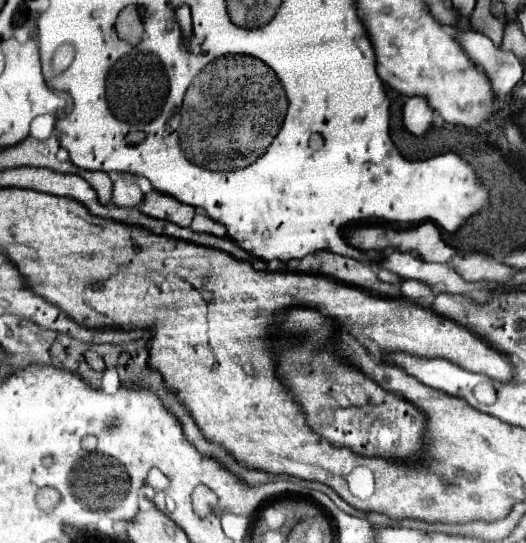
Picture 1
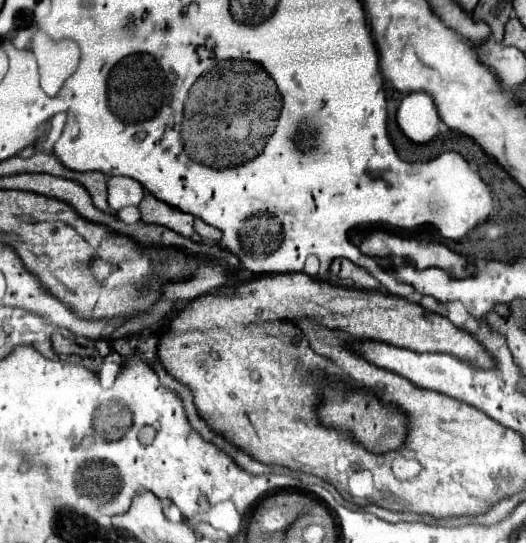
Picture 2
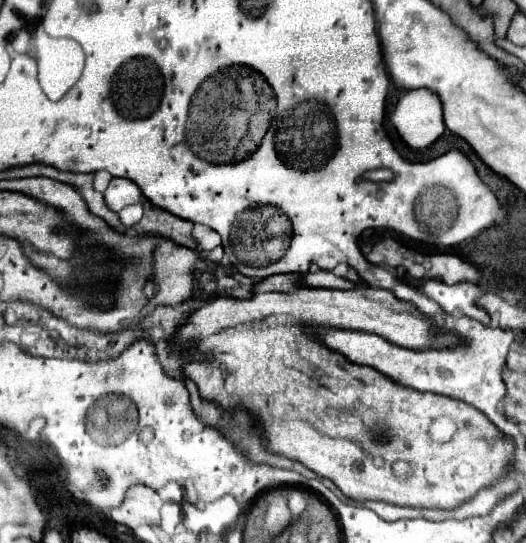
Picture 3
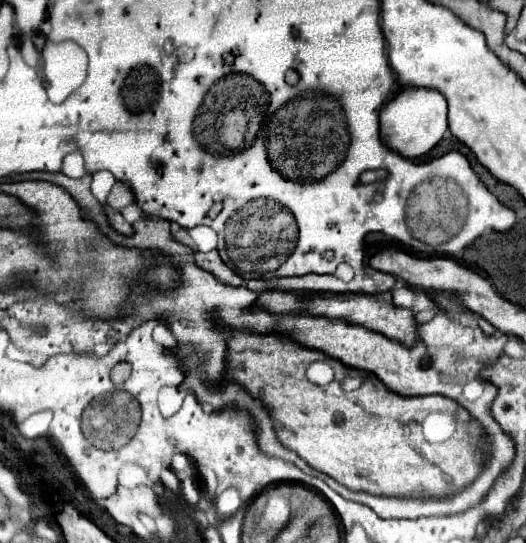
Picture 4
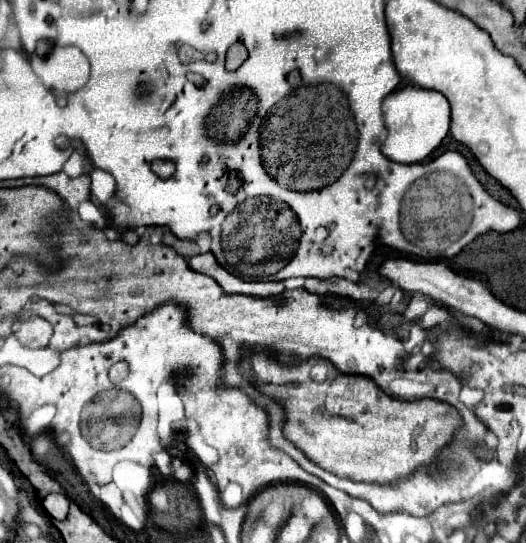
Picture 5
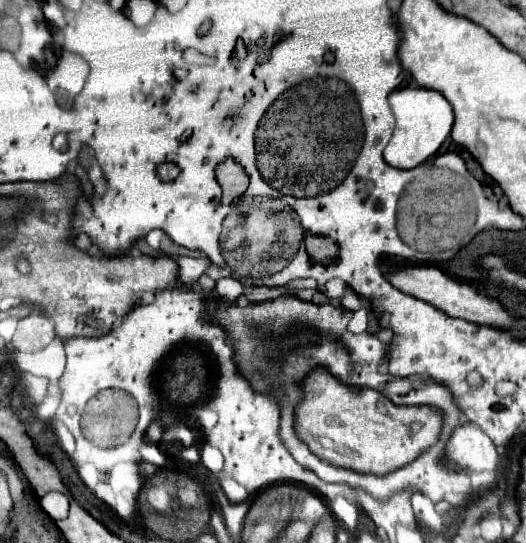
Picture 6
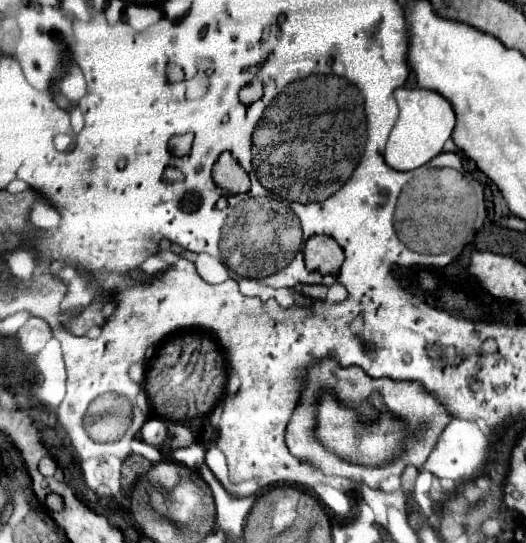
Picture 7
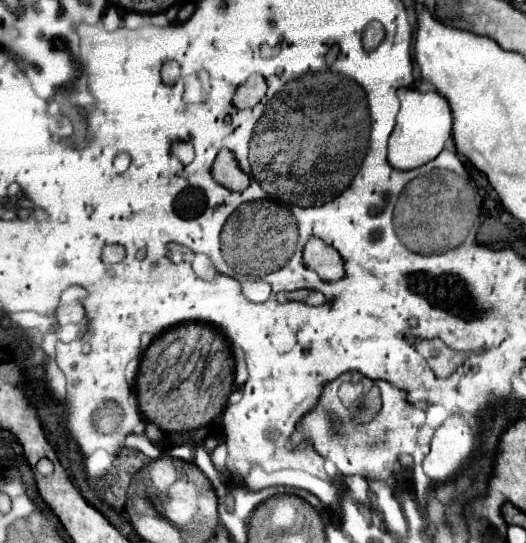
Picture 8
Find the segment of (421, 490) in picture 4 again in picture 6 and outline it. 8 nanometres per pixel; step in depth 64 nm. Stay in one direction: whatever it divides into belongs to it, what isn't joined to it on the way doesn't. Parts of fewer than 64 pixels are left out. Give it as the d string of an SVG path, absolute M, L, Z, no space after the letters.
M318 370L306 378L304 400L296 410L296 432L314 454L362 474L384 476L406 466L438 440L440 428L442 416L432 408L398 408L376 390L352 390Z

